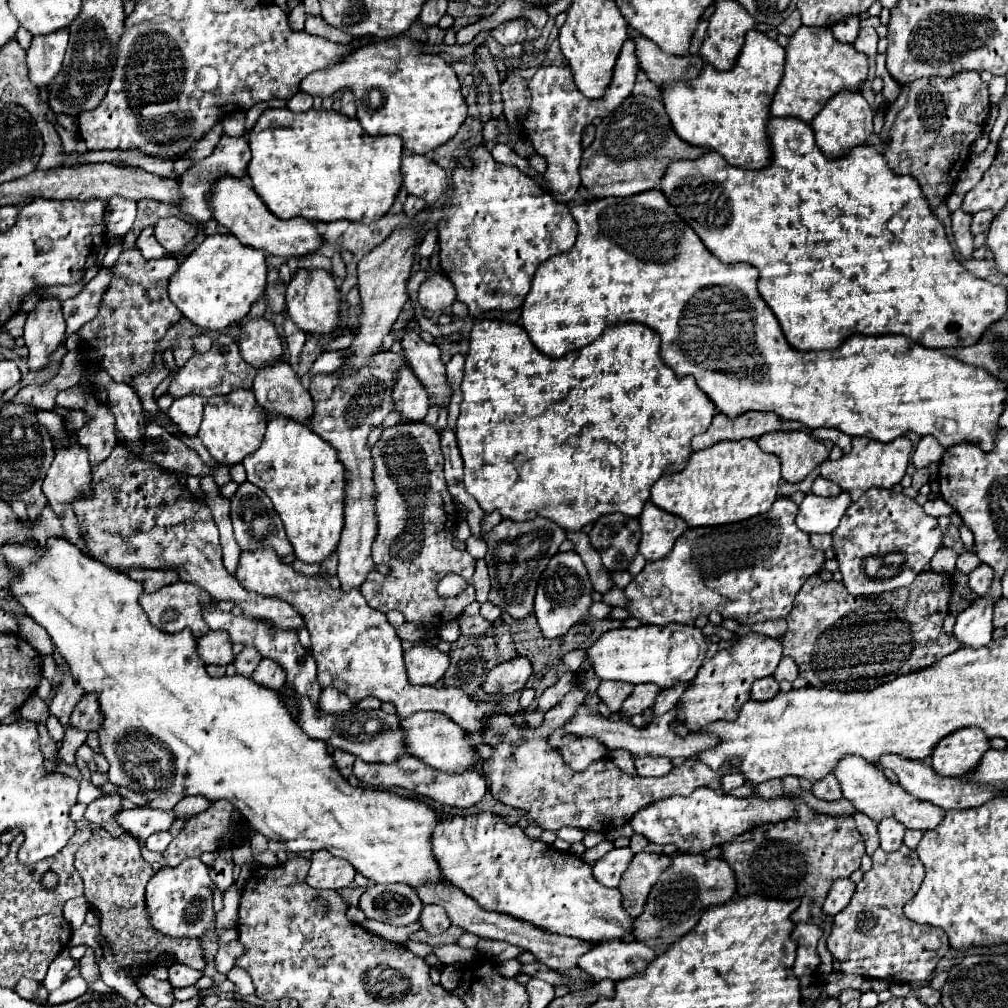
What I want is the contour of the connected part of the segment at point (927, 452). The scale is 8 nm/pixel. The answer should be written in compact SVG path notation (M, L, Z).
M925 435L925 437L921 437L921 441L913 453L913 463L915 463L915 467L927 467L929 463L939 461L943 451L945 449L939 445L939 441L935 437Z

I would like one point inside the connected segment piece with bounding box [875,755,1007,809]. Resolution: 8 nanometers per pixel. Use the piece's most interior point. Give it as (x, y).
(920, 780)

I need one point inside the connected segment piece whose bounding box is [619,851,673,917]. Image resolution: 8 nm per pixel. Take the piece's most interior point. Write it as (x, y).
(646, 868)

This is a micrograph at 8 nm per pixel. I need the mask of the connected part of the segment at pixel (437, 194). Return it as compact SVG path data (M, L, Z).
M409 155L401 163L403 187L409 195L425 199L425 205L435 205L447 191L447 175L445 171L431 159L423 155Z

